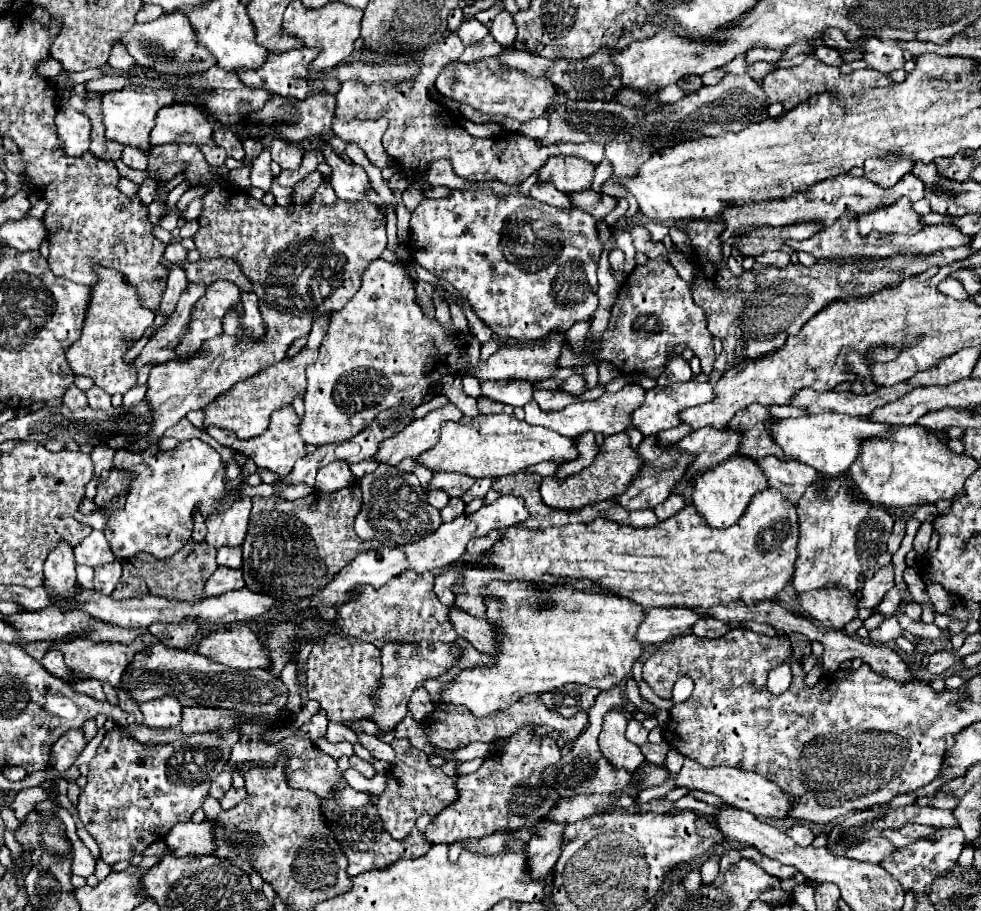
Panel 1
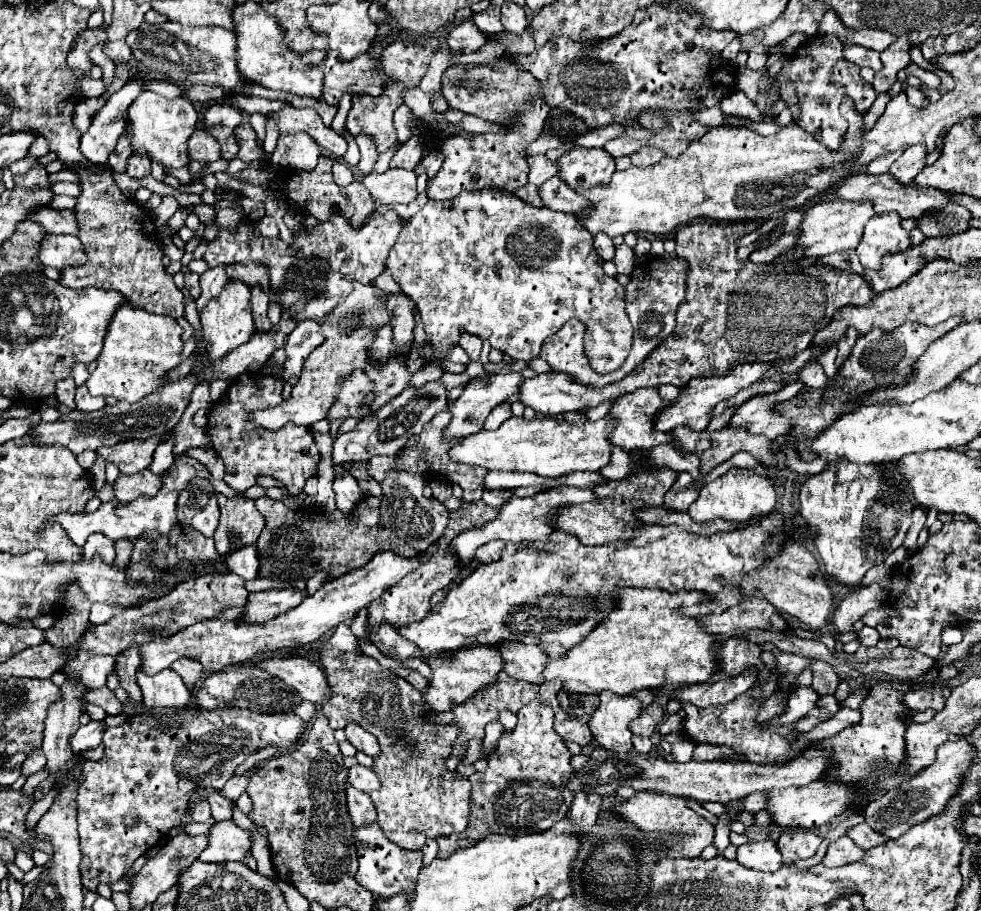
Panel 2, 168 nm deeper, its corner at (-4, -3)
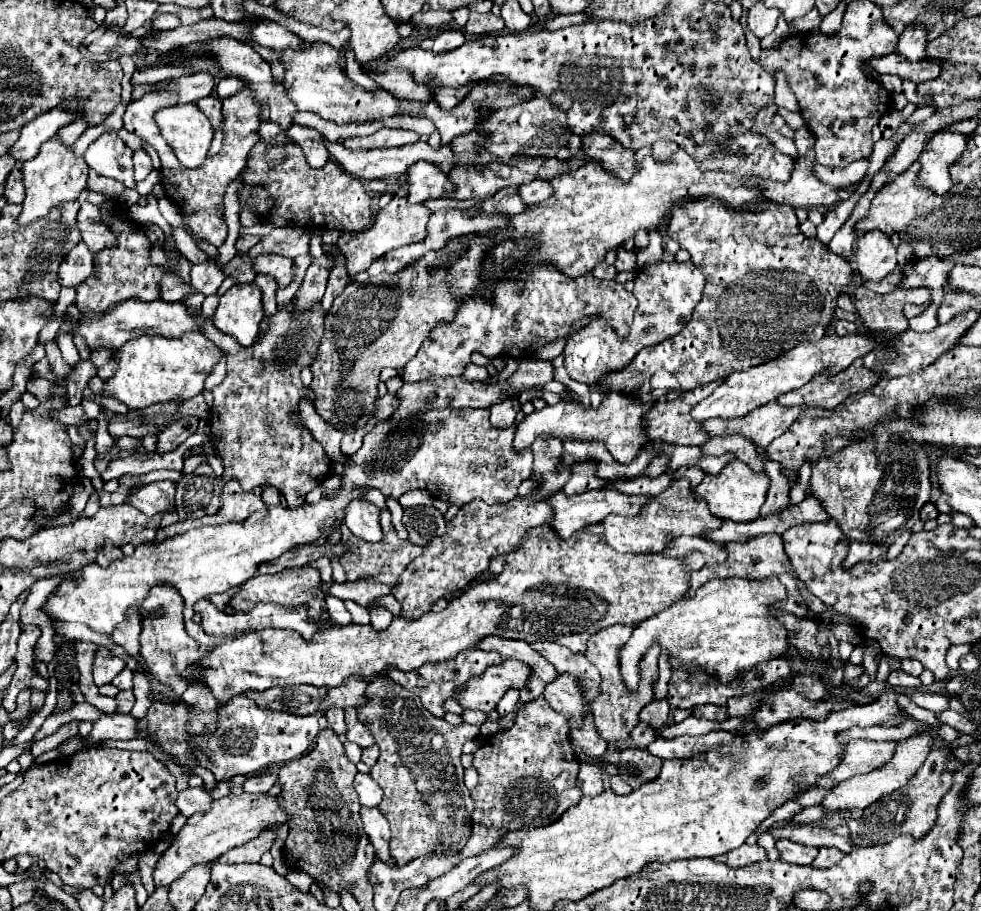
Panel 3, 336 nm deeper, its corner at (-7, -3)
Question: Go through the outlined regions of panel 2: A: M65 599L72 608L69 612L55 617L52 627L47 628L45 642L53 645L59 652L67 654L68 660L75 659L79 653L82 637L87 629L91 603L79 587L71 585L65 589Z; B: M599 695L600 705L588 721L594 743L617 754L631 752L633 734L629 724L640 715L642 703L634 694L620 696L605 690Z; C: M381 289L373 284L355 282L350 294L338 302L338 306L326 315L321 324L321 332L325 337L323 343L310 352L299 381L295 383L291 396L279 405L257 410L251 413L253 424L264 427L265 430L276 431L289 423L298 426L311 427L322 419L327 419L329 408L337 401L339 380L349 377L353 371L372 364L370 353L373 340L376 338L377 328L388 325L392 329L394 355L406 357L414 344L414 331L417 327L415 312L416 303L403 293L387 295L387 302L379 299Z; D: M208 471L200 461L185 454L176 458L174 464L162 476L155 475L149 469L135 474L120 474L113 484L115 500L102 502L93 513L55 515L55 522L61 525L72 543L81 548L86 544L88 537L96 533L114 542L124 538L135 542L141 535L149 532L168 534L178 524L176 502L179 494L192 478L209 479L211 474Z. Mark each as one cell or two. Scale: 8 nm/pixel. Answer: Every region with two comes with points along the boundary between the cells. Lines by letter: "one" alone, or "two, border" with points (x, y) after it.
A: one
B: one
C: one
D: two, border (161, 476), (158, 490), (153, 495), (141, 495), (122, 503), (115, 500)

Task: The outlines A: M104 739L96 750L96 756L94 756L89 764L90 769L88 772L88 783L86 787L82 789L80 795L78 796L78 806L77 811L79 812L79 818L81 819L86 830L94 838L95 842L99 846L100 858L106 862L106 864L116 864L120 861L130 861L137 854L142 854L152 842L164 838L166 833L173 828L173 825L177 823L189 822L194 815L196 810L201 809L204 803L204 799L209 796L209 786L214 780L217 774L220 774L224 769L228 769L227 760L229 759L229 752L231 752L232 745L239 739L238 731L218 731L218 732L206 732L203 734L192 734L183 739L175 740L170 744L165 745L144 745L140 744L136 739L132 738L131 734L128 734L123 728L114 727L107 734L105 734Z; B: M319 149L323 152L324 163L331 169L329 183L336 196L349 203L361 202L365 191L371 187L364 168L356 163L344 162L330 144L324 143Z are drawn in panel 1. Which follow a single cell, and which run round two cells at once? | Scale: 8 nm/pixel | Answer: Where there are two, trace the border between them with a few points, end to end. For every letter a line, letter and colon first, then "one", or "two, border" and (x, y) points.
A: one
B: one

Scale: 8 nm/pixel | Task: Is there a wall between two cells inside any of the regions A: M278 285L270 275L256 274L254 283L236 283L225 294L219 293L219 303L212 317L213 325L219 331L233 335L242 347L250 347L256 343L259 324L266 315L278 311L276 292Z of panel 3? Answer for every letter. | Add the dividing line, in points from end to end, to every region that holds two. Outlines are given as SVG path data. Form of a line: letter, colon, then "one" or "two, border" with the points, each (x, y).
A: two, border (254, 281), (254, 284), (261, 293), (261, 306), (266, 314)

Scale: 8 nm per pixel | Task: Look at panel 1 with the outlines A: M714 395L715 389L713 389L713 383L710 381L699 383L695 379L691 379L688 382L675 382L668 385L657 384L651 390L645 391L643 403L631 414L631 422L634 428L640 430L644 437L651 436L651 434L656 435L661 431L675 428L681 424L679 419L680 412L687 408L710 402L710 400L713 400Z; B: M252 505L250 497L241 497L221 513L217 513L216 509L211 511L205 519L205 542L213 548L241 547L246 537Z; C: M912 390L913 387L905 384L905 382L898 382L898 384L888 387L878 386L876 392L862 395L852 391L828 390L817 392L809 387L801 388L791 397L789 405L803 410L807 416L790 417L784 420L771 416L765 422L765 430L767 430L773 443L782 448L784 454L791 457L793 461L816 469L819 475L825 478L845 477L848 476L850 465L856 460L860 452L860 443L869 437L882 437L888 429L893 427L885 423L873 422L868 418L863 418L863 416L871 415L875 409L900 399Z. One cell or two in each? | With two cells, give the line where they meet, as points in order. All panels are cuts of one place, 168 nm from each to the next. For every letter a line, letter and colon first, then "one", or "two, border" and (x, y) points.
A: one
B: one
C: two, border (807, 415), (839, 413), (862, 417)

